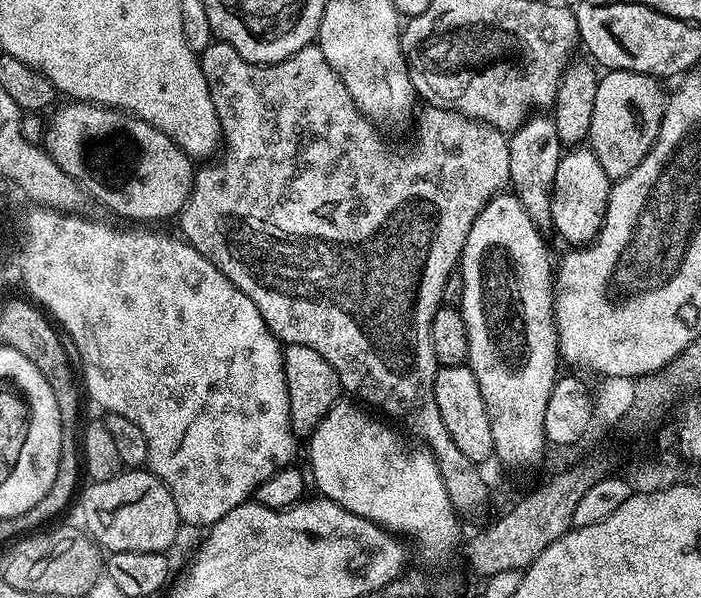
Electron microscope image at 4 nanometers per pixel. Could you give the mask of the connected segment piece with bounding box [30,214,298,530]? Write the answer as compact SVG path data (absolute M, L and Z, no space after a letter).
M80 214L46 215L50 216L40 216L36 222L34 221L35 231L33 231L32 237L38 249L38 270L33 271L30 276L32 291L41 300L45 300L45 303L52 305L53 311L56 311L55 323L63 329L67 339L79 340L79 345L75 351L85 360L83 363L88 367L88 384L91 387L87 391L87 395L92 397L94 403L101 404L104 408L109 408L112 414L124 416L130 422L134 422L138 426L138 430L142 430L142 434L146 434L146 442L148 443L147 467L170 490L170 494L174 498L174 506L178 506L181 525L188 527L189 524L190 527L201 528L201 530L211 528L213 524L217 524L222 518L226 518L226 514L230 514L230 510L234 510L234 506L242 506L249 503L256 495L256 487L262 482L266 482L266 478L270 478L270 474L289 467L295 461L292 459L296 456L298 437L292 429L292 422L290 420L290 394L288 393L286 374L284 373L284 348L281 341L277 340L275 333L268 328L268 323L264 320L258 306L254 304L250 297L244 294L238 286L234 286L234 282L230 282L230 278L226 278L226 274L222 274L222 270L218 270L205 256L198 254L198 250L194 250L194 246L188 243L186 239L178 238L178 240L175 240L174 237L163 236L160 232L119 232L118 229L111 228L108 224L99 224L96 220L83 220L85 217Z

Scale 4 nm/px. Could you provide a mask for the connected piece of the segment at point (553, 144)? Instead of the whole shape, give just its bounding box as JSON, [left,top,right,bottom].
[508,114,562,230]

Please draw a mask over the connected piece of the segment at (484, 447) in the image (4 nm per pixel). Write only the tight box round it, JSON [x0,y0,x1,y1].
[434,364,496,466]

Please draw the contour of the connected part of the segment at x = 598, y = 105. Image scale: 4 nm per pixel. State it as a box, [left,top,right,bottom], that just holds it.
[587,70,666,182]

